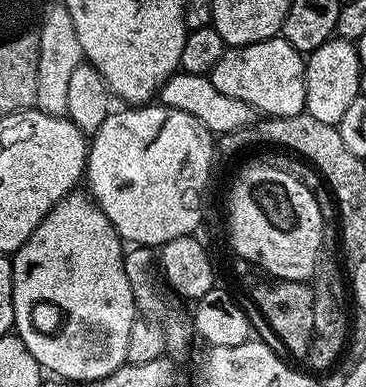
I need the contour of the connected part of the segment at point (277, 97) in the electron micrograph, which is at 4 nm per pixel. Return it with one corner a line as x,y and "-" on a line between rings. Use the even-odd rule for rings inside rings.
274,36
265,42
253,42
240,48
228,47
221,62
209,73
213,86
229,98
239,98
256,113
264,117
296,116
305,111
305,70
307,61
304,53
283,39

